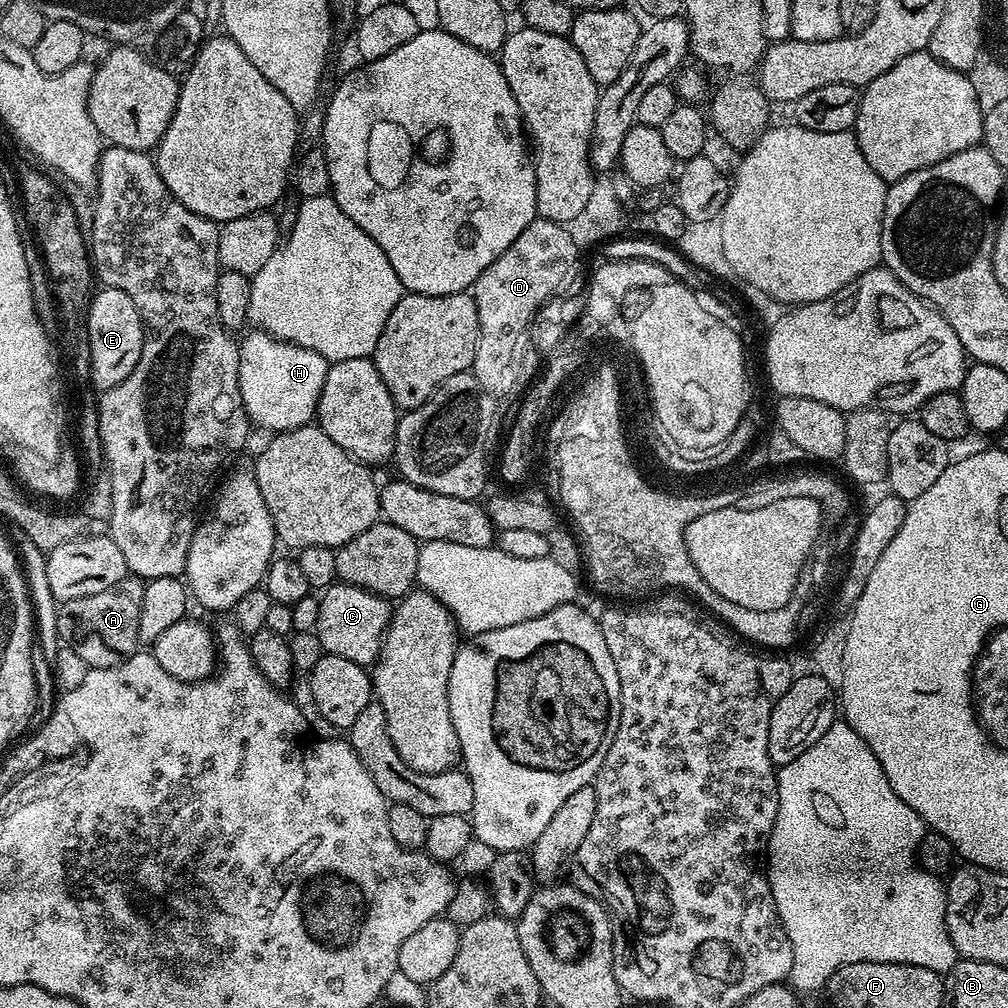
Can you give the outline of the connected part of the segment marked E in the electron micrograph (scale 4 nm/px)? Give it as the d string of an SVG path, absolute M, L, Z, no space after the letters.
M101 287L91 297L88 306L87 328L90 338L90 358L88 371L90 384L96 390L118 386L138 366L138 358L144 345L144 324L140 321L134 302L130 302L130 294L122 294L122 290Z

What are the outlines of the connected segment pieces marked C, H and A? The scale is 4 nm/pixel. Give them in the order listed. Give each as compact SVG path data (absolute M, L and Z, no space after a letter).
M343 582L323 589L319 601L318 622L314 631L325 653L338 654L338 658L350 658L350 662L365 666L375 664L380 659L380 645L392 621L393 605L383 596Z
M252 330L245 340L239 341L239 346L240 401L249 421L255 427L257 424L265 428L268 434L289 432L313 423L330 361L314 350L301 344L290 344L287 340L278 340L263 330Z
M131 574L125 576L122 582L110 586L110 590L102 590L102 594L90 594L86 598L65 600L59 605L60 613L56 616L56 632L64 639L63 643L89 668L113 668L129 656L137 655L141 647L138 638L138 618L142 618L142 594L145 581Z

